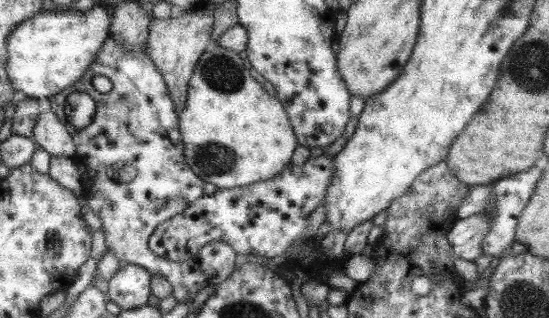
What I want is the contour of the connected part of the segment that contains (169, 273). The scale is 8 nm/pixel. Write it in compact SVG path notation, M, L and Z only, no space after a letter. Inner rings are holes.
M109 36L81 80L47 102L62 121L66 121L65 104L73 92L90 94L97 105L94 122L87 128L78 129L69 122L66 122L66 127L78 148L74 158L77 167L87 180L84 197L102 222L108 250L117 256L121 265L141 265L152 275L165 277L173 285L173 295L178 302L195 300L203 288L225 282L236 271L239 254L222 240L205 245L195 260L183 263L159 256L150 247L151 235L161 223L186 211L196 200L205 196L203 188L206 181L187 164L180 115L164 74L148 53L148 46L147 52L127 50L113 36ZM95 76L106 76L111 80L113 89L108 93L95 90ZM125 166L134 169L125 172Z

